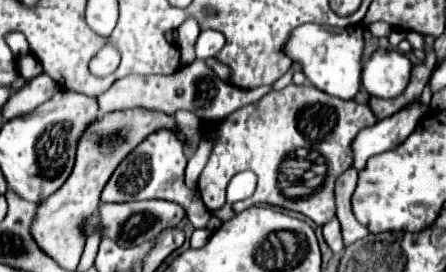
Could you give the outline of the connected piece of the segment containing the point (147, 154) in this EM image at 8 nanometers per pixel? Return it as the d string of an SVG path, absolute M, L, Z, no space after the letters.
M159 129L157 133L151 133L145 141L141 141L137 149L133 149L133 153L129 153L129 157L119 163L119 167L115 169L115 173L111 175L109 183L101 193L101 201L105 203L143 201L143 199L175 201L185 209L185 215L195 229L207 229L211 215L203 205L199 193L185 185L185 165L187 157L183 141L177 137L175 131Z

